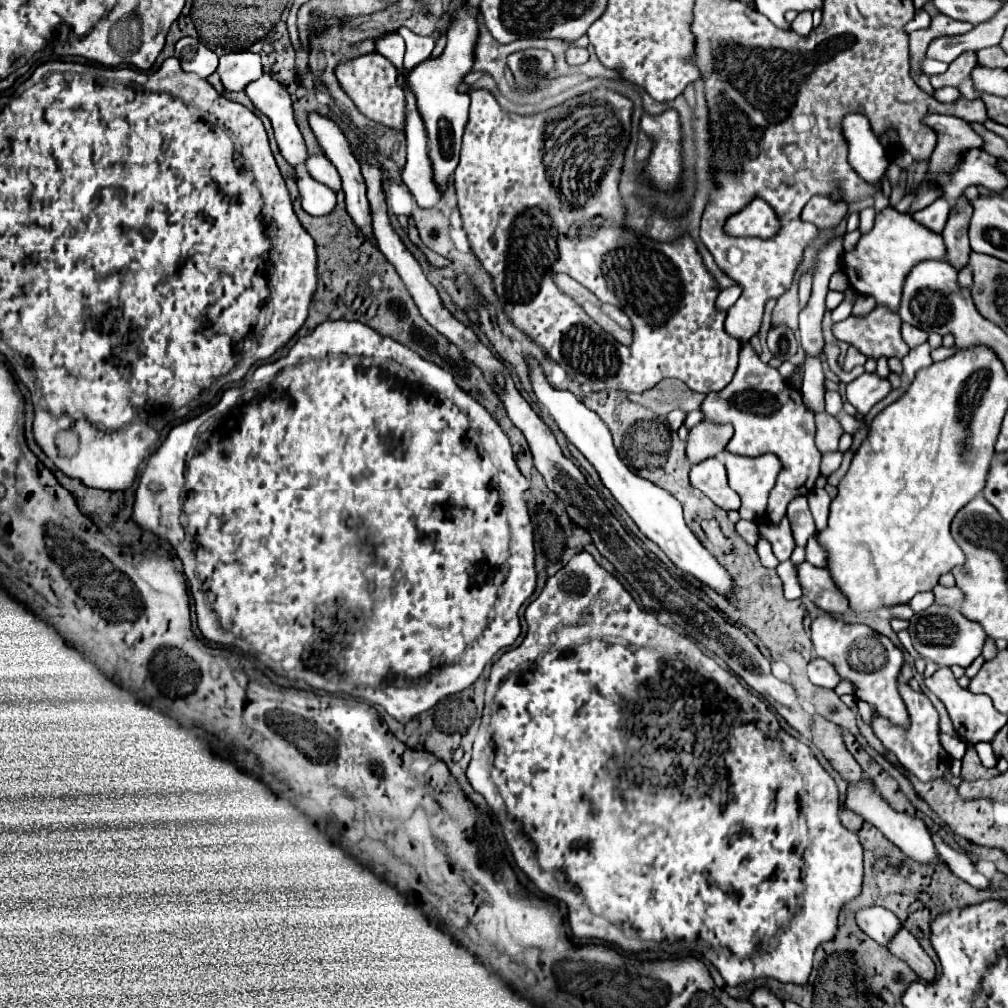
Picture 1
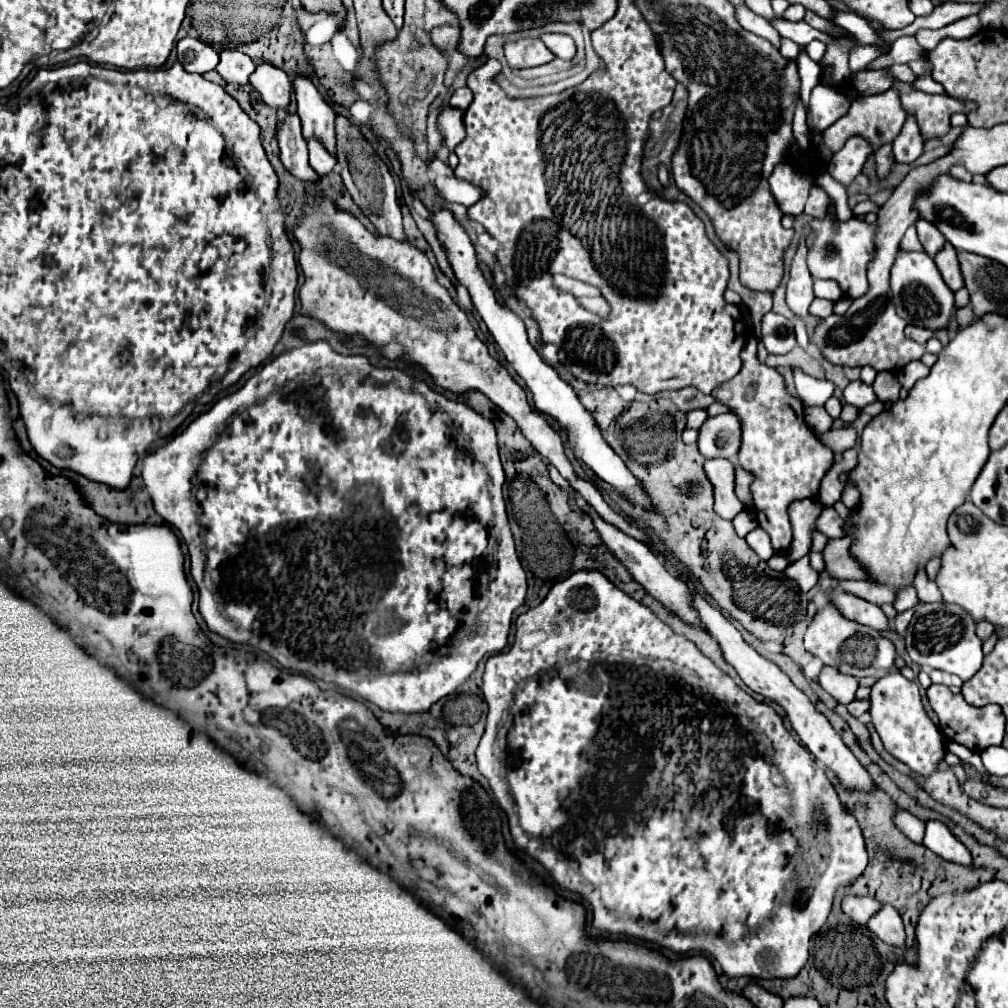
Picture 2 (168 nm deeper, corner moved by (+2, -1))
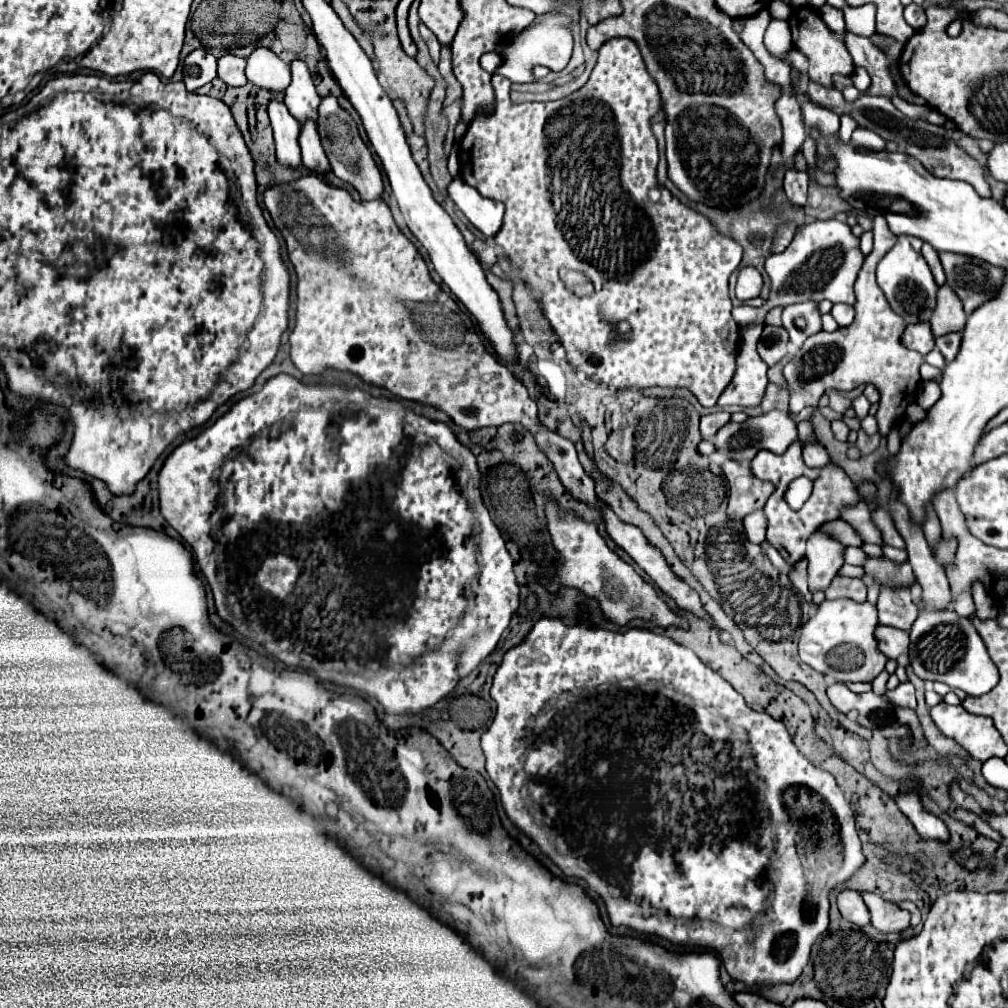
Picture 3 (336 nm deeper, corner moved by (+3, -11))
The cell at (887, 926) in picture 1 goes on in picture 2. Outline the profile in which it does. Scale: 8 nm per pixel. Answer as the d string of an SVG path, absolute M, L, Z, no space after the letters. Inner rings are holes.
M845 895L843 897L843 911L859 925L867 925L869 917L873 917L873 913L877 913L879 909L879 901L875 897L857 897L857 895Z

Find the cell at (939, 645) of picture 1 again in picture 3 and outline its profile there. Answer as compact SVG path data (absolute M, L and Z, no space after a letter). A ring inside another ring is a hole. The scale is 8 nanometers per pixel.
M954 609L922 611L910 629L908 653L910 665L920 679L946 683L952 689L962 689L966 695L984 695L1000 679L972 619L960 617Z

